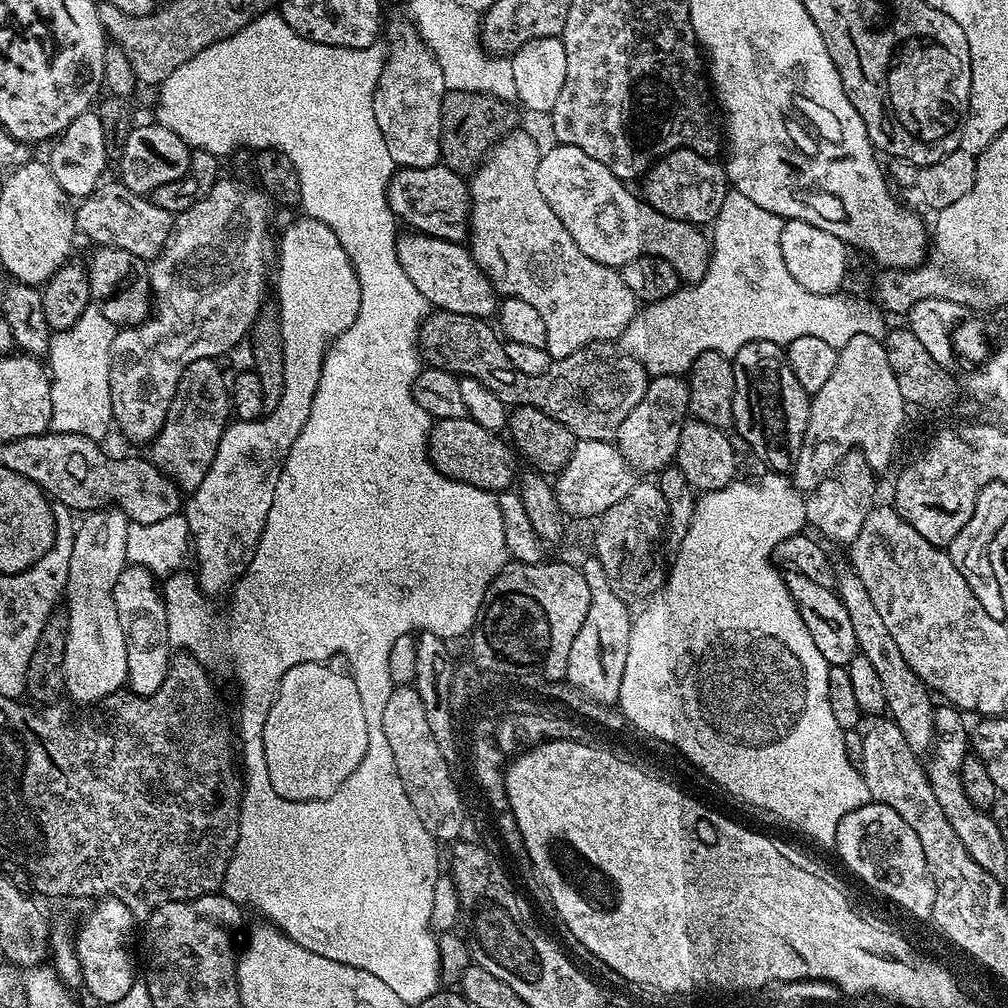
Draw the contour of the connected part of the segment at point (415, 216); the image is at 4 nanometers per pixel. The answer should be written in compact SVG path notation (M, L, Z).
M437 162L429 168L396 168L388 182L388 206L397 221L408 223L409 229L418 231L424 236L442 238L446 242L464 244L469 239L468 180L461 173L450 170L443 162Z

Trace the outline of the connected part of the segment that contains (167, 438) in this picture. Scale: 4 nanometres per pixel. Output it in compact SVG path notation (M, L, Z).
M196 360L186 369L174 390L166 422L150 444L152 463L165 472L184 494L193 493L206 477L219 439L230 423L230 388L226 380L224 384L218 365L216 360Z

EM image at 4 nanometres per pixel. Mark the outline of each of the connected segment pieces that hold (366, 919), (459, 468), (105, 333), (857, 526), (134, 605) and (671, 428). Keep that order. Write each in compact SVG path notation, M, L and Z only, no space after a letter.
M384 740L384 768L380 768L380 760L361 758L358 766L340 784L340 788L324 800L292 800L284 799L275 790L267 786L250 786L247 797L239 806L239 830L235 840L235 849L227 864L222 885L223 895L228 896L236 904L253 908L273 928L280 929L298 946L310 950L314 954L322 954L322 958L330 958L330 962L342 962L346 966L354 966L363 972L374 974L378 982L386 982L394 994L406 1006L418 1006L426 998L430 998L441 987L440 974L442 963L439 960L437 937L429 929L431 907L434 903L435 882L442 875L440 860L436 857L438 842L418 822L418 814L414 814L414 806L410 806L410 798L406 798L406 790L402 786L402 778L398 778L398 766L394 766L394 754L390 754L390 742Z
M467 415L436 420L428 432L427 446L429 462L443 476L452 480L461 480L470 486L485 488L493 494L507 492L517 483L518 458L511 443L503 435L478 426L478 422L469 420Z
M89 306L80 319L68 329L53 331L46 355L46 371L51 379L51 431L82 434L100 442L112 424L112 403L108 367L110 342L114 342L117 327L108 322L99 309Z
M844 456L836 469L829 472L817 488L811 489L810 495L805 499L808 524L830 540L840 542L844 546L851 544L854 538L858 538L858 530L862 530L866 514L870 514L870 510L877 503L876 480L877 475L869 468L863 456Z
M127 565L115 582L112 597L118 622L126 637L127 687L129 691L147 694L158 690L170 666L172 647L169 643L169 631L166 630L166 612L163 597L154 586L155 577L149 570L135 565Z
M656 376L649 381L646 394L638 405L630 410L614 437L617 448L633 471L656 474L675 461L681 430L688 418L688 404L688 383L683 377Z

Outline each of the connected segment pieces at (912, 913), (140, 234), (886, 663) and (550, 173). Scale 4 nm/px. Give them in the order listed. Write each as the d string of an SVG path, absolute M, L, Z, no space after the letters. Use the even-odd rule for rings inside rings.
M869 802L862 805L858 810L850 810L838 822L836 831L836 842L834 851L840 855L840 860L865 884L868 888L873 888L880 896L885 896L892 904L897 904L913 921L927 921L932 915L934 906L934 894L936 888L932 885L932 875L926 866L926 854L922 854L922 842L918 842L918 834L890 810L890 806L879 802Z
M119 180L99 183L93 193L84 198L73 213L77 231L92 240L97 247L113 247L134 254L144 262L155 259L172 229L173 213L162 210L141 193L126 190Z
M833 559L832 566L836 575L834 591L846 606L846 614L850 614L859 655L865 656L869 660L870 666L874 666L874 670L878 674L878 679L882 681L882 694L886 694L884 707L887 715L896 723L898 730L902 730L902 735L906 737L906 746L910 746L910 750L914 750L918 754L927 753L936 738L933 693L928 685L918 678L918 674L914 674L914 670L910 670L910 662L906 662L906 658L902 658L902 650L898 650L898 642L894 642L894 637L891 636L886 622L882 622L862 578L858 578L851 559Z
M556 144L549 152L547 149L538 162L536 177L538 178L538 190L542 190L542 198L546 198L550 210L558 214L558 222L562 222L566 230L570 230L570 238L578 242L578 250L582 250L586 258L594 258L594 262L602 262L606 266L619 270L624 267L626 260L633 260L635 256L657 256L670 262L677 276L688 286L698 283L706 274L710 259L709 237L705 233L703 236L700 233L703 231L695 224L688 224L685 220L666 218L666 214L654 210L654 206L650 206L647 200L637 193L636 197L628 189L631 187L625 181L610 174L610 170L602 166L602 162L590 158L590 154L578 150L578 146Z

